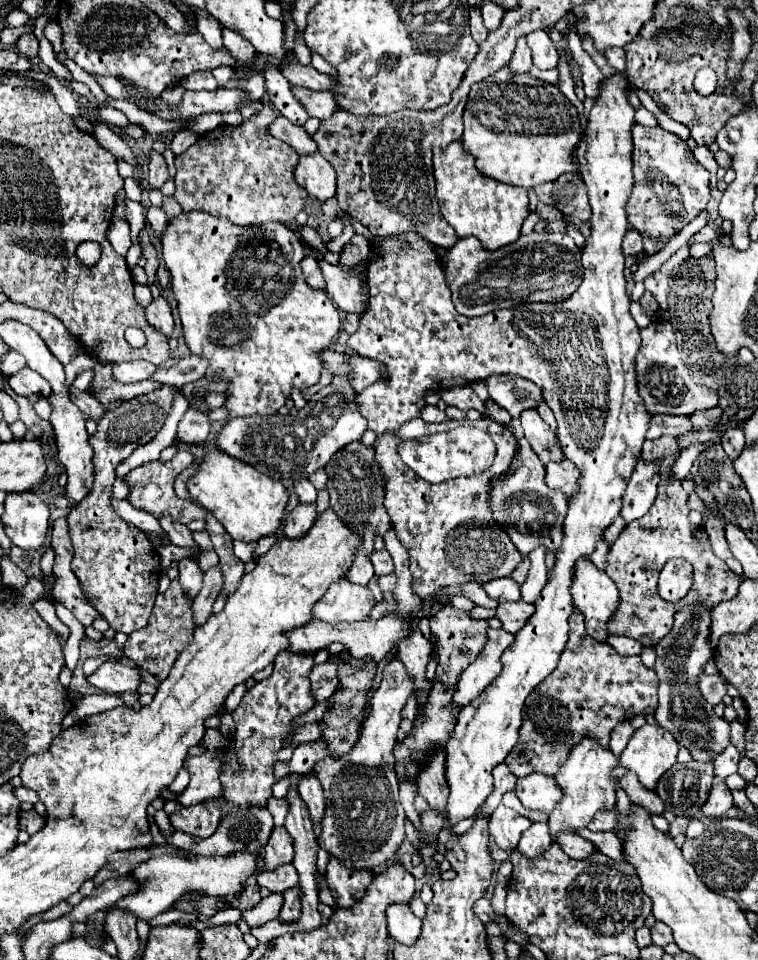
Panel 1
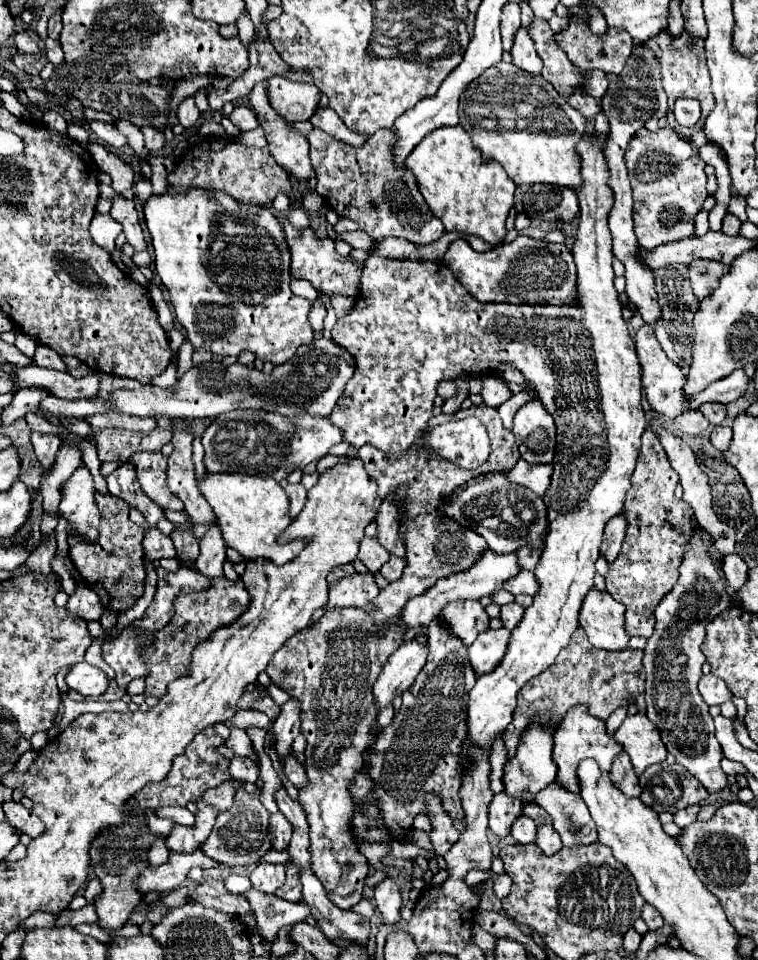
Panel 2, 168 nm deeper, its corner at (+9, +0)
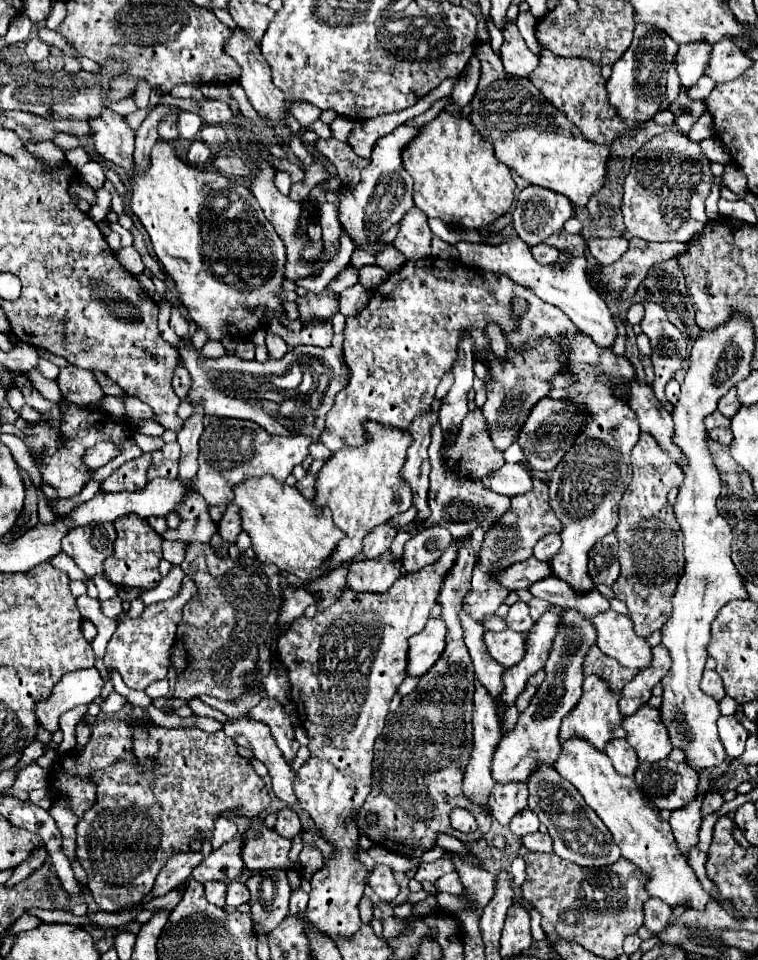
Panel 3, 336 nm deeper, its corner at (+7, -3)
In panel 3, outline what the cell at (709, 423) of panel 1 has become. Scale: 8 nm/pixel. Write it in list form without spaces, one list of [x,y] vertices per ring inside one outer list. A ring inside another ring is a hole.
[[[732,388],[728,394],[724,394],[724,396],[720,398],[718,410],[720,410],[726,418],[732,418],[732,416],[740,410],[740,398],[738,398],[736,388]]]

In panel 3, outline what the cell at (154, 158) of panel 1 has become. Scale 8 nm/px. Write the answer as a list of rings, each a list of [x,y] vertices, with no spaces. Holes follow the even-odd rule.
[[[172,114],[162,118],[160,126],[158,126],[158,134],[160,134],[162,142],[174,142],[178,138],[178,118]]]

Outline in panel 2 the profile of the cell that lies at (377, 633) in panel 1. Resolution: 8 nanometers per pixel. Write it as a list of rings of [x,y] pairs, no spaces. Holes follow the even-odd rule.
[[[486,551],[486,555],[482,555],[482,559],[478,559],[478,563],[474,563],[474,567],[470,571],[462,571],[462,573],[456,573],[452,577],[446,577],[446,579],[440,579],[434,587],[430,587],[426,593],[410,599],[406,603],[406,607],[402,609],[402,613],[388,621],[386,625],[378,627],[374,631],[374,637],[378,639],[384,639],[388,635],[388,631],[392,631],[394,627],[402,627],[402,629],[420,629],[420,627],[430,627],[430,623],[440,615],[440,611],[452,603],[452,601],[464,601],[464,599],[480,599],[484,595],[490,595],[498,589],[502,589],[502,583],[510,577],[514,577],[518,573],[518,563],[516,563],[516,555],[498,555],[494,551]]]

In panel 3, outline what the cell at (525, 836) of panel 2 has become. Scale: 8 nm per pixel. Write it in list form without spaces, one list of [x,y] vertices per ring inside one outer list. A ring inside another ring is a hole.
[[[526,808],[526,810],[522,810],[520,814],[516,814],[516,818],[512,818],[512,822],[510,822],[510,832],[516,834],[518,838],[522,838],[524,834],[534,834],[534,832],[538,832],[538,826],[540,826],[540,820],[538,820],[536,812],[530,810],[530,808]]]

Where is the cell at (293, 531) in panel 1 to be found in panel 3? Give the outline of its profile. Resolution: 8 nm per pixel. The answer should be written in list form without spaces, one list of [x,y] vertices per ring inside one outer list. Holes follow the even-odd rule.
[[[306,474],[302,480],[298,480],[296,488],[298,488],[306,498],[314,498],[314,494],[316,494],[316,474]]]

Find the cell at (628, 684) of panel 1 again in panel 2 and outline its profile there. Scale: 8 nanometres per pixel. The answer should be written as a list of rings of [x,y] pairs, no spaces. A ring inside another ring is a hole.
[[[576,629],[572,633],[570,643],[560,651],[558,659],[544,673],[536,675],[526,687],[518,693],[518,707],[514,711],[514,719],[510,727],[504,731],[504,745],[508,751],[508,759],[516,755],[522,733],[538,719],[542,723],[554,723],[560,727],[566,711],[576,705],[586,705],[588,713],[606,721],[612,711],[622,705],[634,705],[638,695],[644,693],[644,653],[622,649],[622,651],[598,651],[590,647],[586,633]]]

